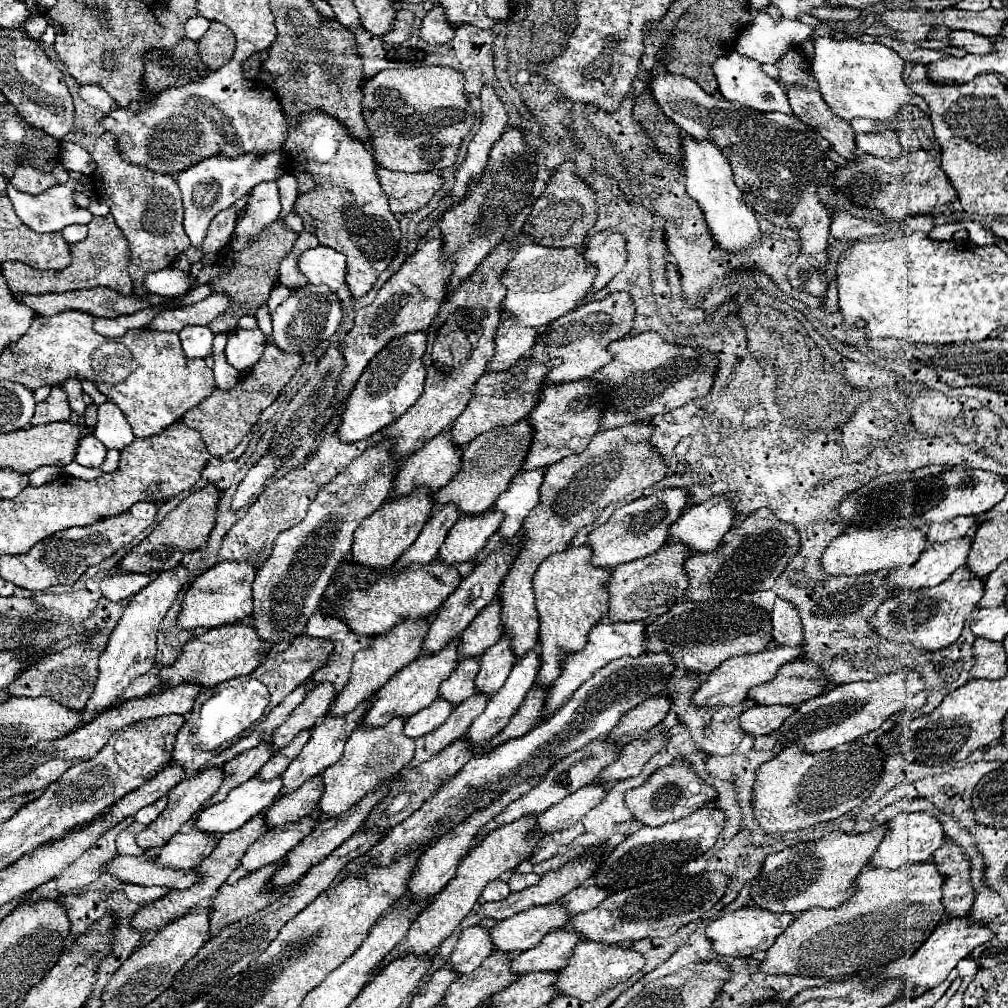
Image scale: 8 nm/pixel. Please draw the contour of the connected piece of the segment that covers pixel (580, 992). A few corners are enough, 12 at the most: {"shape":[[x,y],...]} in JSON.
{"shape":[[580,941],[558,971],[558,995],[592,1001],[626,981],[644,957]]}

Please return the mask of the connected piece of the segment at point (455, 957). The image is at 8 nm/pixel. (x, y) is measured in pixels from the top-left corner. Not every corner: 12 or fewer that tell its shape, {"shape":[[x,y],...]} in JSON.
{"shape":[[462,929],[446,965],[472,973],[490,953],[488,931]]}

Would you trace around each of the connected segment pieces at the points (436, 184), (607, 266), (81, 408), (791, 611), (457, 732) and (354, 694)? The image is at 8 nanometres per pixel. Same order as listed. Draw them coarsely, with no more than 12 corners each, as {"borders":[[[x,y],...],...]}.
{"borders":[[[376,171],[394,215],[420,209],[440,189],[438,173]],[[590,237],[584,261],[596,267],[588,295],[604,289],[626,263],[624,239]],[[78,379],[62,385],[72,413],[82,417],[86,405],[82,401],[82,385]],[[776,599],[772,641],[802,647],[802,623],[796,609]],[[472,695],[456,705],[444,725],[424,735],[426,753],[436,755],[466,735],[488,697]],[[430,619],[404,621],[354,655],[328,715],[346,717],[420,653]]]}

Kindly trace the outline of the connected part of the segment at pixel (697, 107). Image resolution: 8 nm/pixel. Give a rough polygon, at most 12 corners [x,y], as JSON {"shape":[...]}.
{"shape":[[652,81],[662,111],[720,147],[748,207],[798,231],[794,289],[824,297],[836,155],[798,117]]}

